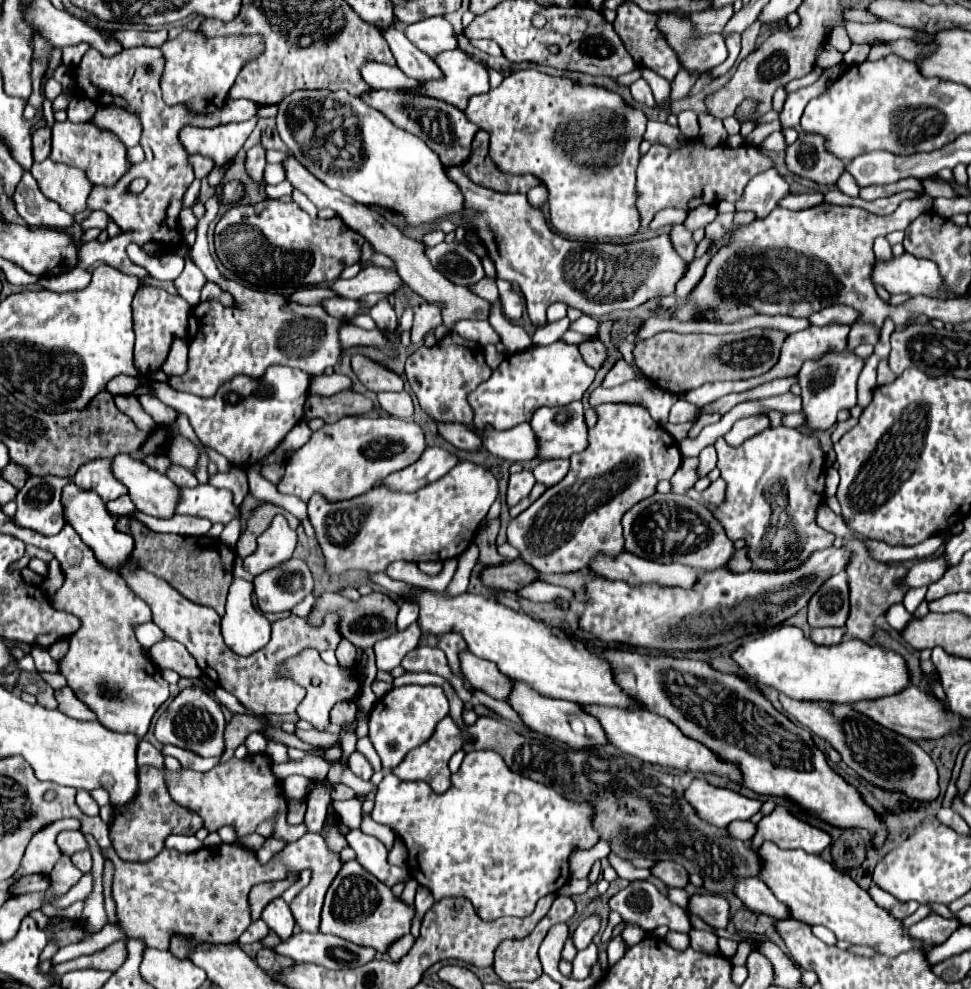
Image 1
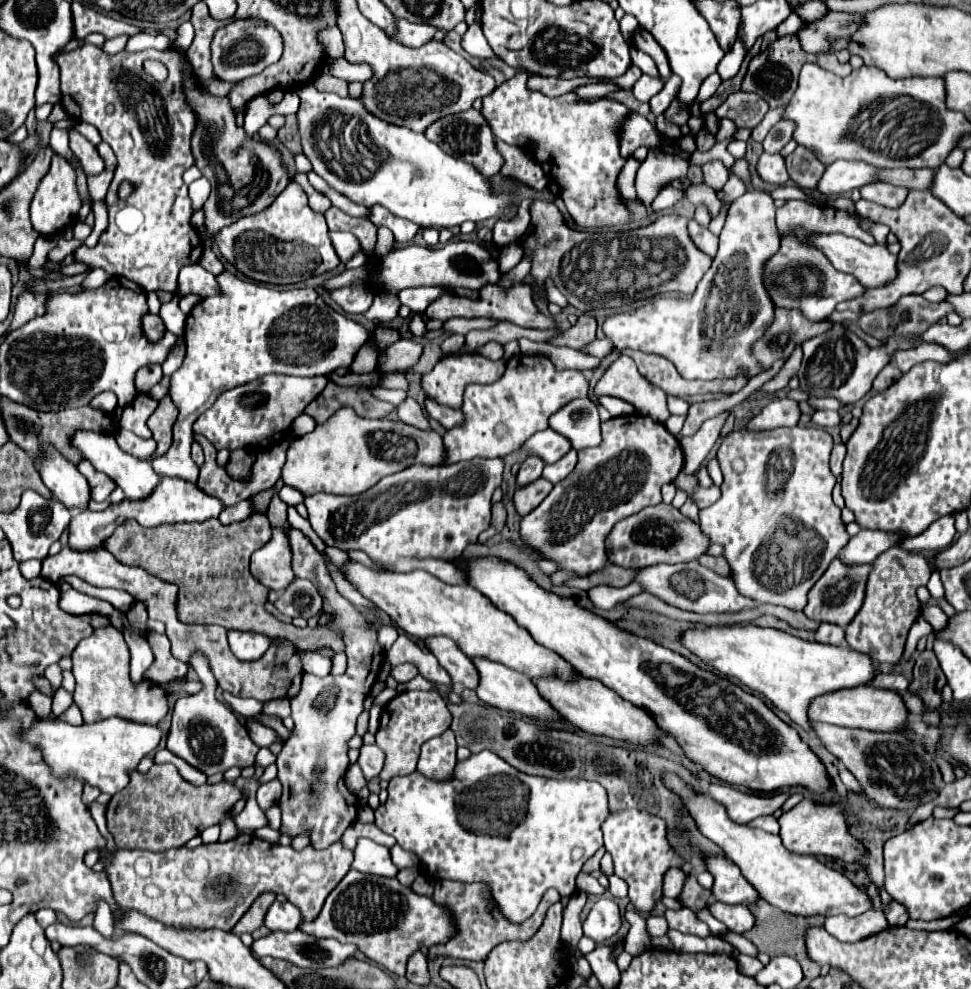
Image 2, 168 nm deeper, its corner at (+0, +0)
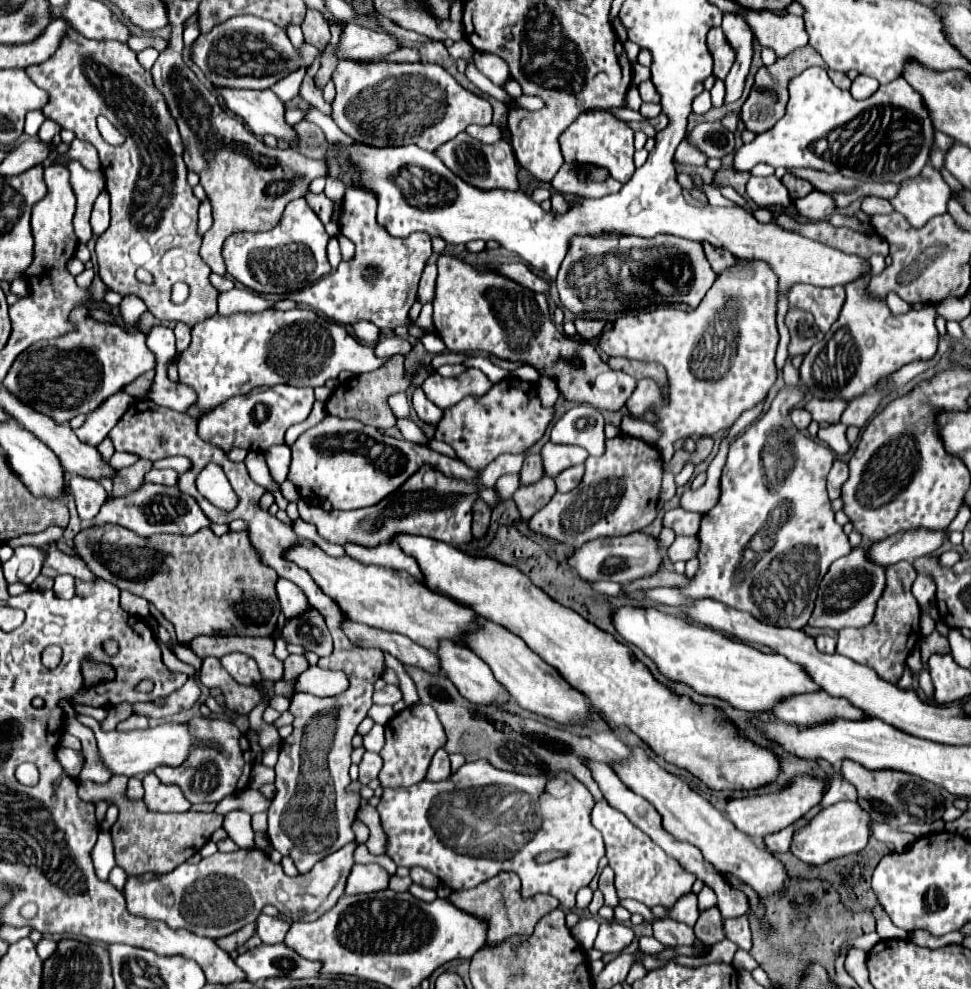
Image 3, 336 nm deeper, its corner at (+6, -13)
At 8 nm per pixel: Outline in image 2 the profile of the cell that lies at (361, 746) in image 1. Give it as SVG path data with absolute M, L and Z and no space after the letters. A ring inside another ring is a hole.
M374 699L372 707L369 710L369 725L368 725L369 732L371 733L377 732L382 711L383 709L376 703Z

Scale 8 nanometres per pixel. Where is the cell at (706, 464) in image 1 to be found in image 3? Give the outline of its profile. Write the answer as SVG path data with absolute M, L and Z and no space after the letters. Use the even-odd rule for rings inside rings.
M675 536L675 542L669 546L669 560L677 562L677 560L691 560L697 556L699 550L699 540L695 536Z

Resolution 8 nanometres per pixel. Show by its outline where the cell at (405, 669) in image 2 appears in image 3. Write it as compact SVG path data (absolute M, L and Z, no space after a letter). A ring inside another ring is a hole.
M387 684L383 690L373 694L373 702L375 704L389 704L389 706L393 706L399 700L401 700L401 688L395 686L395 684Z

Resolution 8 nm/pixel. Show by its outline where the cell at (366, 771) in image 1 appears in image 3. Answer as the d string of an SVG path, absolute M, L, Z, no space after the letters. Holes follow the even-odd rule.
M365 752L363 760L359 764L359 782L361 784L369 784L373 778L377 778L377 774L381 772L381 756L375 752Z

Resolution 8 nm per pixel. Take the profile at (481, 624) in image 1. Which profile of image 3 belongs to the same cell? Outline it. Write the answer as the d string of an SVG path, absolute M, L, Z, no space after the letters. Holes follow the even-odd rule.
M301 540L297 548L285 552L285 558L305 568L319 588L331 596L343 614L353 618L353 622L365 622L367 626L403 634L431 652L437 652L443 640L457 642L457 646L461 646L461 634L465 634L469 622L473 622L475 612L471 608L429 590L407 572L381 566L363 566L349 556L333 558L309 540Z

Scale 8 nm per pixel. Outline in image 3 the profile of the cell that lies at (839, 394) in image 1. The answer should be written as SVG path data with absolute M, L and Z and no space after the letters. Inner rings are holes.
M859 278L845 286L847 300L837 322L803 358L799 368L799 380L805 386L807 396L833 400L841 398L851 402L867 394L881 378L899 370L909 362L929 362L937 354L939 333L935 326L937 312L934 305L924 304L921 310L909 310L907 314L893 316L885 300L875 300L865 294L867 278Z

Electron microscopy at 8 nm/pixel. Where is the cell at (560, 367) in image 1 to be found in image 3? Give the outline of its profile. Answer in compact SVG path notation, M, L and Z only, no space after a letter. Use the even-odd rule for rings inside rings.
M517 378L497 382L487 394L479 398L463 398L459 404L443 412L437 424L435 438L447 442L459 460L463 460L471 470L479 472L489 462L501 454L521 454L527 452L541 436L555 416L555 406L543 406L537 388L531 382Z

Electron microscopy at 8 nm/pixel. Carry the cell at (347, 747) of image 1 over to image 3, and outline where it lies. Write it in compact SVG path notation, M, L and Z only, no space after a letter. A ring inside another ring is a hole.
M375 723L365 736L363 747L367 751L379 753L385 744L385 727Z

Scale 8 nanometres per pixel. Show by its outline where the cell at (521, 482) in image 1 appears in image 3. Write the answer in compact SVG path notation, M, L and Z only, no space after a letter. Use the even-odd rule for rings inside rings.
M527 454L525 456L525 466L519 472L521 476L521 486L529 486L537 480L543 478L543 464L541 464L541 456L539 454Z

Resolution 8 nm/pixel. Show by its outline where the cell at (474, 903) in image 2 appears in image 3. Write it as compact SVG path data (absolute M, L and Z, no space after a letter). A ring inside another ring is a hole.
M501 872L495 878L489 878L487 882L471 888L471 890L461 890L461 892L453 892L447 898L453 906L457 906L459 910L473 914L479 920L487 922L487 940L485 946L499 946L501 942L505 942L505 938L513 936L513 934L525 934L529 936L535 928L535 924L551 910L555 910L559 906L557 898L553 896L545 896L545 894L537 894L529 900L523 900L519 894L519 878L513 872Z

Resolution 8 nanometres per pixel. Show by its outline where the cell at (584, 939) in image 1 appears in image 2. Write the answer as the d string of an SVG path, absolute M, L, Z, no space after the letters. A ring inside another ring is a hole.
M599 899L583 923L583 931L595 943L603 943L621 929L621 913L613 899Z

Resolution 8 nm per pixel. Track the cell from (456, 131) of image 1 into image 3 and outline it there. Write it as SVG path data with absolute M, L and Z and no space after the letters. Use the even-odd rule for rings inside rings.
M467 132L457 134L453 140L445 142L441 150L435 150L435 154L445 162L449 170L453 170L459 178L465 182L481 188L481 190L493 190L493 188L505 188L505 190L517 190L517 160L513 156L513 148L509 142L499 140L495 144L483 144L479 140L473 140Z

